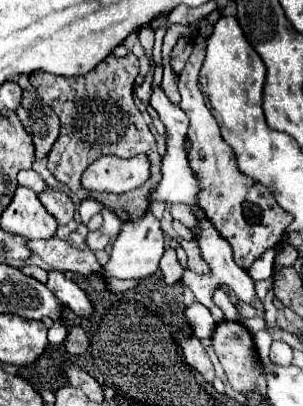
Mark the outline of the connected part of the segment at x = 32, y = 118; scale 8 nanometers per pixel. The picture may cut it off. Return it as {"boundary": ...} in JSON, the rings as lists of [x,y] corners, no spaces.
{"boundary":[[[27,76],[19,78],[19,86],[23,88],[23,100],[21,100],[21,108],[17,110],[17,116],[33,138],[35,160],[41,160],[49,154],[51,146],[59,136],[59,118],[49,106],[45,106],[37,98]]]}

